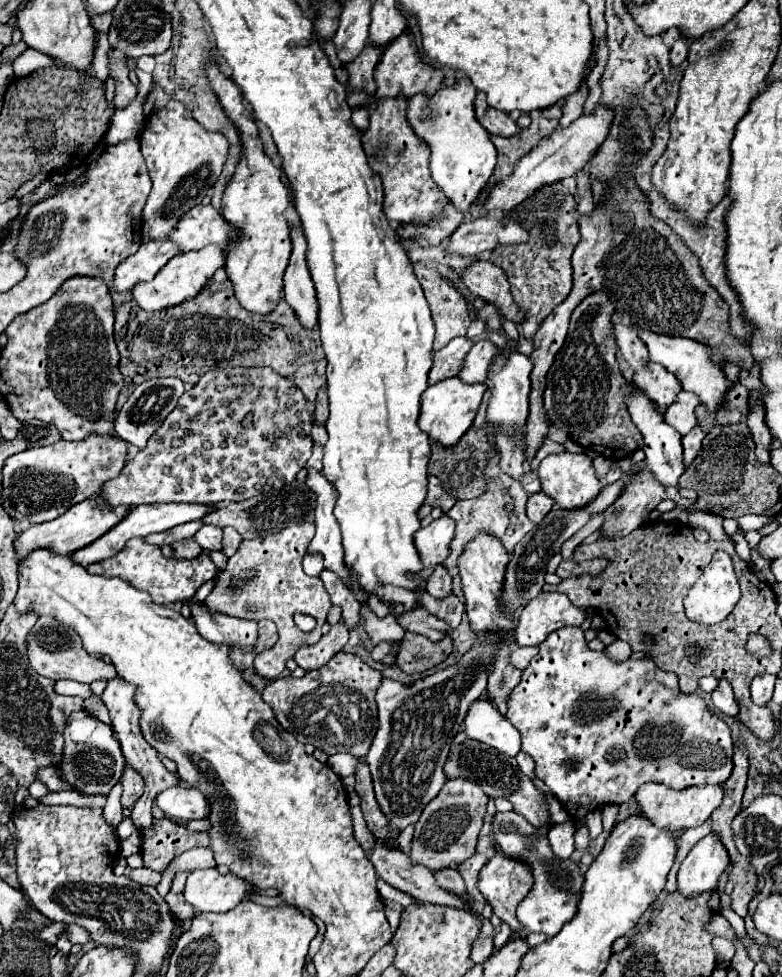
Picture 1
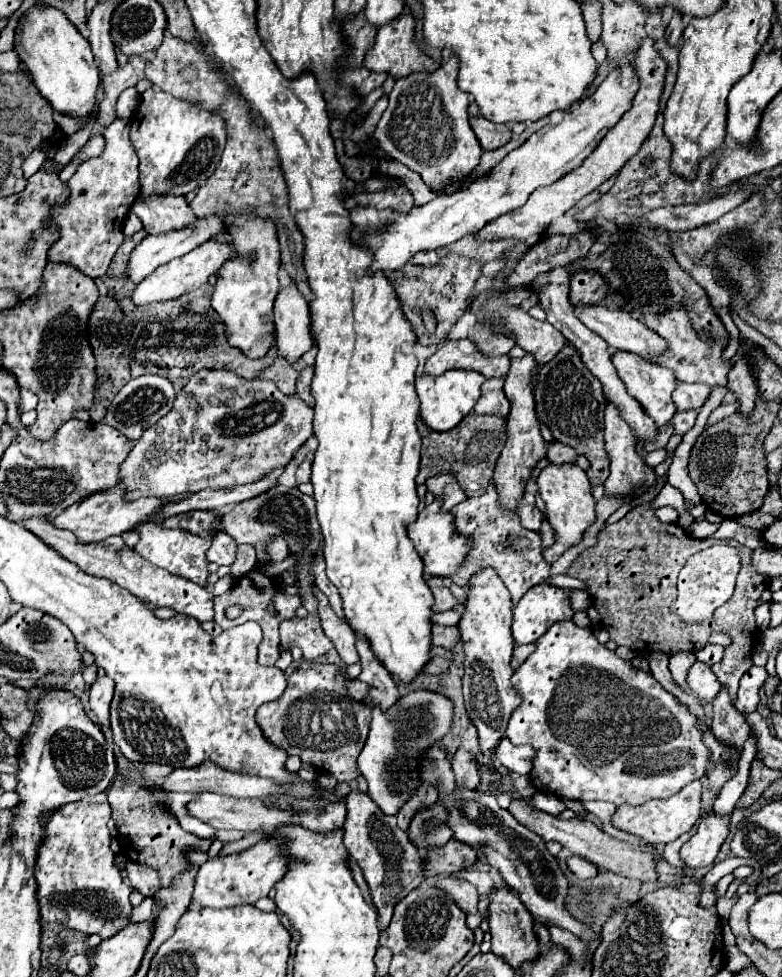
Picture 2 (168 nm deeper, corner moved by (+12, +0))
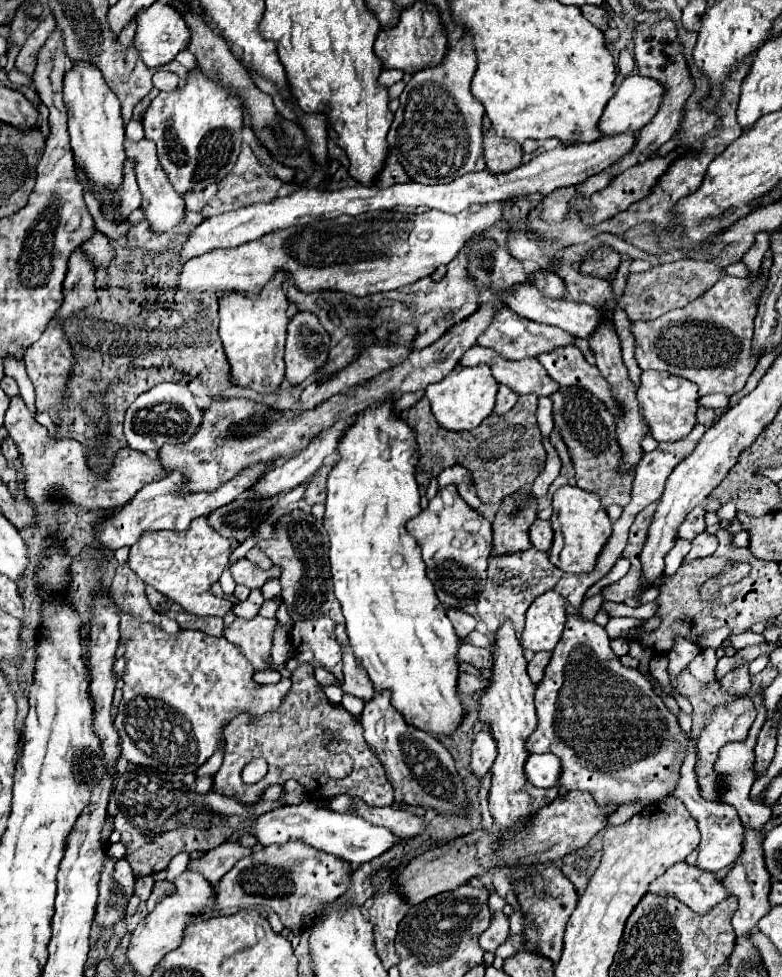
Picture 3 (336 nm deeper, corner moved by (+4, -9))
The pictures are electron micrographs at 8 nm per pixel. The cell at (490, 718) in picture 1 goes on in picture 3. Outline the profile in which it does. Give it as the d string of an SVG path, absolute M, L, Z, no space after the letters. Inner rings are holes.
M531 754L525 762L525 776L533 786L539 788L555 786L559 788L559 796L564 796L566 790L557 782L559 770L561 770L561 762L553 754Z

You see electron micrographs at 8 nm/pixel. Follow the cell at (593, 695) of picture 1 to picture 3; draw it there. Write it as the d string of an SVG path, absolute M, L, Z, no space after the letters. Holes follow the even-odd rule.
M569 616L563 636L553 650L551 662L547 664L545 676L537 684L535 708L539 724L531 738L527 738L527 750L551 752L561 760L559 784L565 790L589 792L599 808L619 808L631 802L653 806L673 794L679 782L679 770L683 766L689 738L679 726L679 720L653 692L641 672L619 662L609 646L605 628L599 624Z

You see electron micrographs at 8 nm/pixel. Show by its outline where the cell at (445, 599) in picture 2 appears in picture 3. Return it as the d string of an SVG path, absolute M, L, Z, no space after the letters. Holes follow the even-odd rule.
M447 608L447 616L449 616L449 620L453 622L455 632L457 632L459 636L467 636L467 634L475 628L475 622L477 622L471 614L463 612L461 608Z

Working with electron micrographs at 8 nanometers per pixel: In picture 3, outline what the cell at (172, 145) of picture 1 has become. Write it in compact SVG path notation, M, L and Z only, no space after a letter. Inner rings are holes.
M193 68L185 84L181 84L177 90L159 92L159 96L149 104L147 112L143 114L145 138L157 144L159 162L179 196L185 196L187 192L199 192L213 182L217 184L233 170L241 146L241 128L243 128L243 106L239 98L225 92L215 80L203 78L199 68Z

